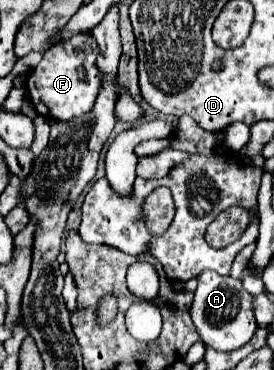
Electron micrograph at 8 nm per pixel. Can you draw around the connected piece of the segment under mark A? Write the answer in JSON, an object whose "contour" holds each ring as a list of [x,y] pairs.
{"contour":[[[204,271],[198,277],[198,287],[194,293],[194,303],[190,309],[192,321],[196,325],[196,331],[200,335],[200,339],[206,343],[206,347],[212,347],[216,351],[234,351],[240,349],[242,345],[246,345],[256,327],[256,319],[254,319],[254,309],[252,309],[252,301],[254,295],[248,293],[242,285],[240,279],[234,277],[220,277],[218,273],[212,271]]]}

